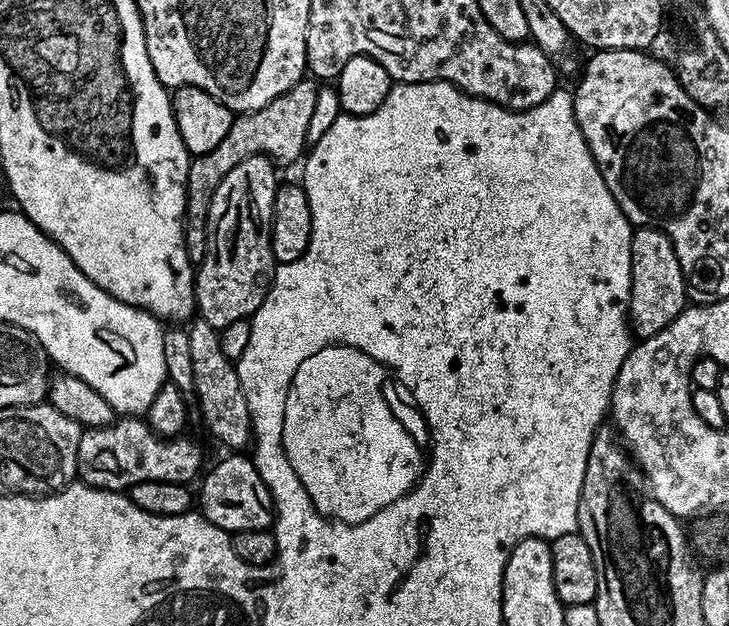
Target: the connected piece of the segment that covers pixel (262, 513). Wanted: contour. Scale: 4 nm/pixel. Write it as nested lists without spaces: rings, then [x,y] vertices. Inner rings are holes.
[[[244,456],[222,457],[212,469],[209,467],[203,473],[199,481],[199,511],[212,523],[213,528],[220,528],[229,534],[242,530],[271,529],[274,524],[274,505],[270,490],[266,482],[262,482],[262,474],[258,474],[255,460]]]

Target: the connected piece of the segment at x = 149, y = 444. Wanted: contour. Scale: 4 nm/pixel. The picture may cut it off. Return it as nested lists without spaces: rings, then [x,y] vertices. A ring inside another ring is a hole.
[[[120,418],[109,427],[84,428],[81,431],[76,475],[79,483],[89,484],[92,488],[124,492],[138,482],[165,480],[188,484],[201,475],[203,464],[204,448],[188,434],[165,438],[156,435],[147,419]]]

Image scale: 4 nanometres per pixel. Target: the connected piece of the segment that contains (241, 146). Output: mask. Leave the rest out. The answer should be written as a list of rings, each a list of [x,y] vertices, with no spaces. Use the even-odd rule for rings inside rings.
[[[315,79],[300,80],[286,94],[274,98],[262,110],[245,112],[237,115],[230,126],[230,134],[201,156],[194,156],[188,162],[188,181],[186,182],[186,206],[184,207],[184,243],[186,254],[193,265],[198,266],[204,260],[208,249],[206,239],[206,225],[208,223],[208,207],[214,198],[214,190],[238,162],[251,156],[267,156],[277,165],[292,164],[305,155],[308,139],[306,130],[310,130],[310,118],[314,114],[314,106],[318,103],[321,85]],[[301,155],[301,156],[300,156]],[[300,156],[300,157],[299,157]]]

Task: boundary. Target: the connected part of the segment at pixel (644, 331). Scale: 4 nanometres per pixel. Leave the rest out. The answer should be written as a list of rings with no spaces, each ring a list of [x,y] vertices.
[[[637,227],[632,233],[632,281],[627,310],[631,331],[640,338],[658,334],[685,307],[684,275],[670,238],[657,228]]]

